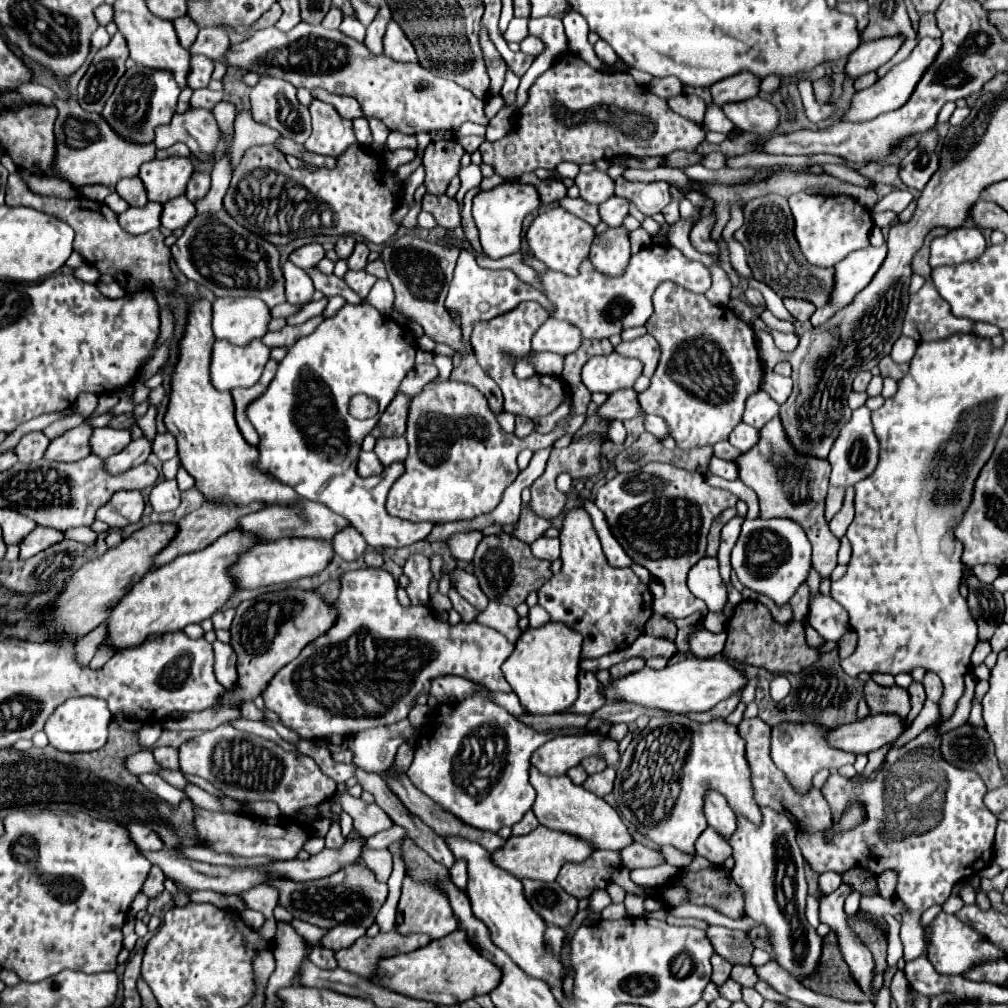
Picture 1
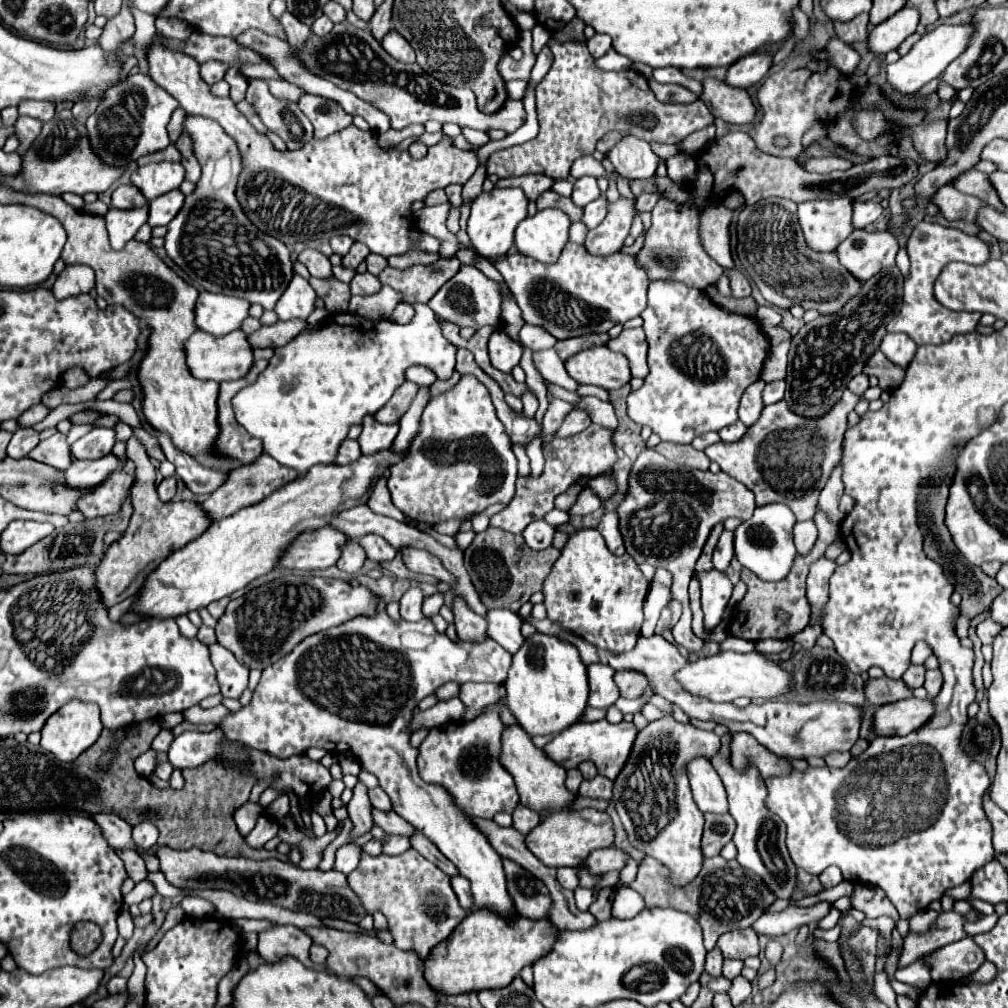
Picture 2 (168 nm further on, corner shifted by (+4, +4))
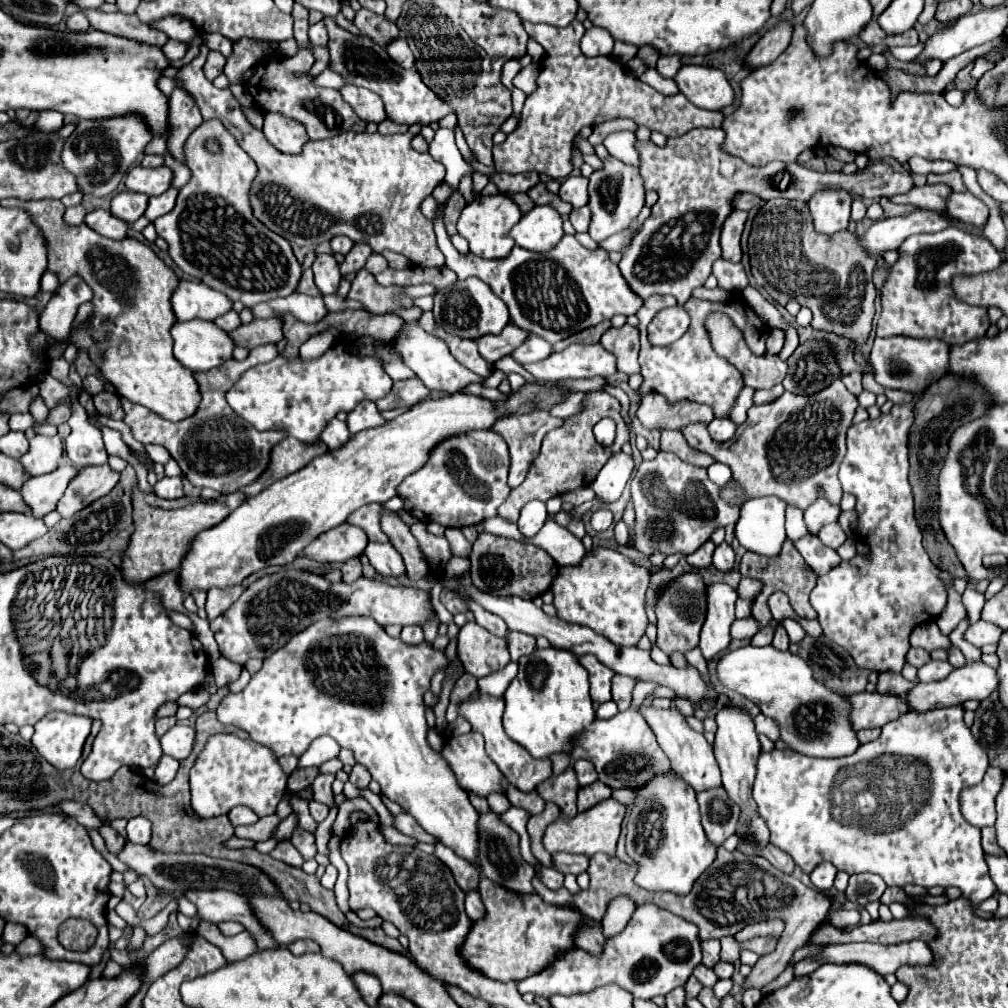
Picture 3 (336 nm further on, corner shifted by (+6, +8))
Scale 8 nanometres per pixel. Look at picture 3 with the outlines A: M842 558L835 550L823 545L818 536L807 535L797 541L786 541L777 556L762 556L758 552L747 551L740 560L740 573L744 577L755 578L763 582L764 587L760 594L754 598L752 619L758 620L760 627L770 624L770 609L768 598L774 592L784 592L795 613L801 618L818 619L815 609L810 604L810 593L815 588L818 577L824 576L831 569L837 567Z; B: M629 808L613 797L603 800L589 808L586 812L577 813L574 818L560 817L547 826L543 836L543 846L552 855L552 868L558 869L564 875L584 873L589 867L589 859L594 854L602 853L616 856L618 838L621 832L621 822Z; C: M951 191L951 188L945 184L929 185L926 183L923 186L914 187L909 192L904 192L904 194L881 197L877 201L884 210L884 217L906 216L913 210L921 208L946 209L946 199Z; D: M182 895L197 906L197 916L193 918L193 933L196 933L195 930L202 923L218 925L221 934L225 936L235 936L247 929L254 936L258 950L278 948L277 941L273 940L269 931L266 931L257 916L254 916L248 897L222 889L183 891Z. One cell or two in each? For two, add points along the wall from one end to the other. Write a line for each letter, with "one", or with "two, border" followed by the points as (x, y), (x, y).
A: two, border (792, 541), (792, 545), (804, 562), (818, 576)
B: two, border (552, 855), (565, 851), (583, 853), (590, 856)
C: two, border (888, 199), (896, 203), (909, 203), (918, 208)
D: two, border (218, 925), (223, 921), (236, 920), (246, 928)

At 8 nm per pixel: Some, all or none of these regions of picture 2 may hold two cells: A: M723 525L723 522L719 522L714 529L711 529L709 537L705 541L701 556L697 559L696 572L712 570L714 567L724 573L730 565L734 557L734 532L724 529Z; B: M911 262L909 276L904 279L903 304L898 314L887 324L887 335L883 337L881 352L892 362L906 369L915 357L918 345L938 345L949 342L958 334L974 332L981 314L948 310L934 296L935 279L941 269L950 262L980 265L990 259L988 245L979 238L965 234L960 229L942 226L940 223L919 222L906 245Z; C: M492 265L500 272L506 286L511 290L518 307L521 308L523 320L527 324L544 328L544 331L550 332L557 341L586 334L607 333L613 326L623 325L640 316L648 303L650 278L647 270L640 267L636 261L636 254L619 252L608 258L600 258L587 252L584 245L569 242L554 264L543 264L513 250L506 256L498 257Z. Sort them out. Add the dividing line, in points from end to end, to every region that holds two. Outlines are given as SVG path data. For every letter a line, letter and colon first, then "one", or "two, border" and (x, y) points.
A: two, border (723, 528), (711, 554), (711, 563), (714, 566)
B: two, border (888, 333), (904, 332), (917, 345)
C: one

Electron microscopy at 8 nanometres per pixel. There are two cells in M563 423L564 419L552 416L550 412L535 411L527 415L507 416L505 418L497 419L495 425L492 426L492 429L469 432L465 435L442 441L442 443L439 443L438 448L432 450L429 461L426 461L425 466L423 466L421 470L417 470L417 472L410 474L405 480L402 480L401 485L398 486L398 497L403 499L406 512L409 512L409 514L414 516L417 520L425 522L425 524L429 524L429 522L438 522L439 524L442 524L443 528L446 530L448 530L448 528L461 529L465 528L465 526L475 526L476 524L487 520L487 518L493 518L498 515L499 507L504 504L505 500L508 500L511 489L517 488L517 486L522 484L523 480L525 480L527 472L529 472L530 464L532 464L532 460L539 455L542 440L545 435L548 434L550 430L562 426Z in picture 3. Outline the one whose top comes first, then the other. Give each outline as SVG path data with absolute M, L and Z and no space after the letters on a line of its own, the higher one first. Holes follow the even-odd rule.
M543 411L496 420L492 431L505 440L510 454L509 489L515 489L522 484L532 460L539 455L545 435L563 423L564 419Z
M492 429L478 430L456 436L439 443L430 453L429 461L421 470L410 474L398 486L398 497L404 501L404 509L420 522L438 522L443 528L465 528L498 515L498 509L508 500L508 473L510 454L505 440Z

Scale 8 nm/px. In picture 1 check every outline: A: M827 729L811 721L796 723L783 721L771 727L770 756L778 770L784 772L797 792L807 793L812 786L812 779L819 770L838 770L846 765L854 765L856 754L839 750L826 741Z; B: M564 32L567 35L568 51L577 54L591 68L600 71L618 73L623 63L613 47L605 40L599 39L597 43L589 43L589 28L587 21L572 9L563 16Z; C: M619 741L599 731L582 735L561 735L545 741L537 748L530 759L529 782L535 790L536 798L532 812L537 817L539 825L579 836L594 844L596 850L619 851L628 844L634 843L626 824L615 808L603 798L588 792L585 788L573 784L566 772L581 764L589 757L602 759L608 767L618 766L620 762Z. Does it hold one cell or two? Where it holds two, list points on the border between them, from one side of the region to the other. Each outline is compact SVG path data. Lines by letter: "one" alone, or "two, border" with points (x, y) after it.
A: one
B: two, border (593, 44), (594, 53), (607, 64), (619, 59)
C: two, border (530, 765), (534, 765), (548, 775), (565, 774)

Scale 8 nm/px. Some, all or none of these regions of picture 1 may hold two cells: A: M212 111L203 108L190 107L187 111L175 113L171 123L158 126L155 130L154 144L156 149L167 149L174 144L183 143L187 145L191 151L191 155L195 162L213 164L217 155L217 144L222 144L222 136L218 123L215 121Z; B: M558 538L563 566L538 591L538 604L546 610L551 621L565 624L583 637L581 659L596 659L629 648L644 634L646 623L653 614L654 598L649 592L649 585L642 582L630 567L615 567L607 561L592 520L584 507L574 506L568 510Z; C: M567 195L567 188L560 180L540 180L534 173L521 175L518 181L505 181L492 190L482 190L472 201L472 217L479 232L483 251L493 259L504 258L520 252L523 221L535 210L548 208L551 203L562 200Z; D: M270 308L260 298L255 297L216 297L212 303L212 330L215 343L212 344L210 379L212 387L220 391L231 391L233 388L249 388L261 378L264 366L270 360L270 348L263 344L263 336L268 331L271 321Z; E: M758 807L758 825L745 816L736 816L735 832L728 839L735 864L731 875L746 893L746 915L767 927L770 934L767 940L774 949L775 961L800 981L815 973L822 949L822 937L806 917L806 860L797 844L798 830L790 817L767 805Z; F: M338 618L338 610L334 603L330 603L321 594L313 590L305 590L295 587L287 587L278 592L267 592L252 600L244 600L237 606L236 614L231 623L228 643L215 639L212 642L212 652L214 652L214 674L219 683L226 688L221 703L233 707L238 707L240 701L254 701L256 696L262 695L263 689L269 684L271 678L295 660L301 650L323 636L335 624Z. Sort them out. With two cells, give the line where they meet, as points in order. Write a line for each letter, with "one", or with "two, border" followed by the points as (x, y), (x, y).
A: one
B: one
C: two, border (517, 181), (530, 183), (534, 187), (541, 207)
D: two, border (216, 339), (227, 339), (236, 345), (247, 343), (254, 337), (261, 339)
E: one
F: two, border (227, 643), (232, 647), (236, 656), (237, 684), (232, 690), (226, 691)

